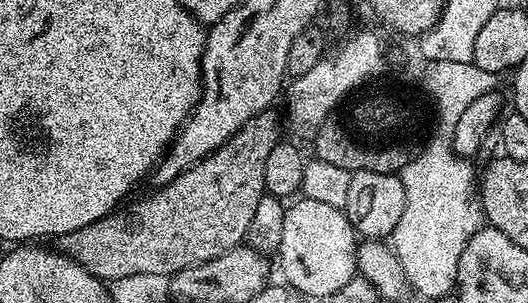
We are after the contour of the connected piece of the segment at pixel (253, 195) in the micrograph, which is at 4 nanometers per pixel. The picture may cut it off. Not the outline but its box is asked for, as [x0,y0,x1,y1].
[58,110,281,282]

